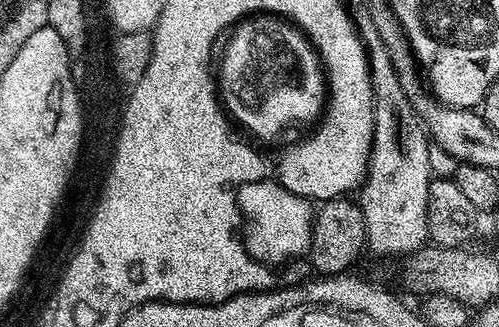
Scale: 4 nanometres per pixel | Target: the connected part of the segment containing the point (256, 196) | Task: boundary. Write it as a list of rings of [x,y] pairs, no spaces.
[[[265,178],[252,180],[237,188],[236,203],[244,219],[242,239],[245,251],[253,260],[266,266],[276,266],[292,258],[296,258],[311,249],[312,228],[315,220],[313,203],[305,196],[294,194],[279,181]]]

